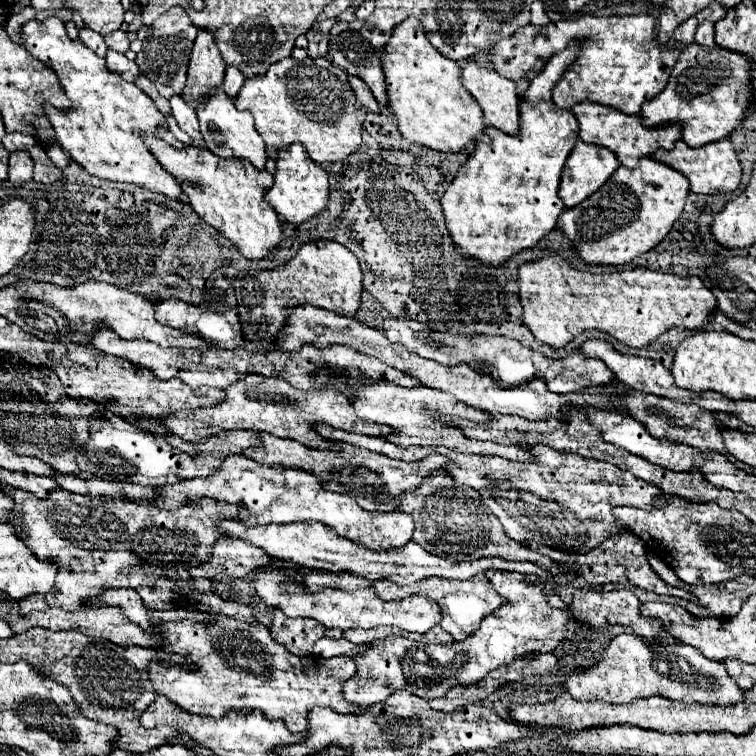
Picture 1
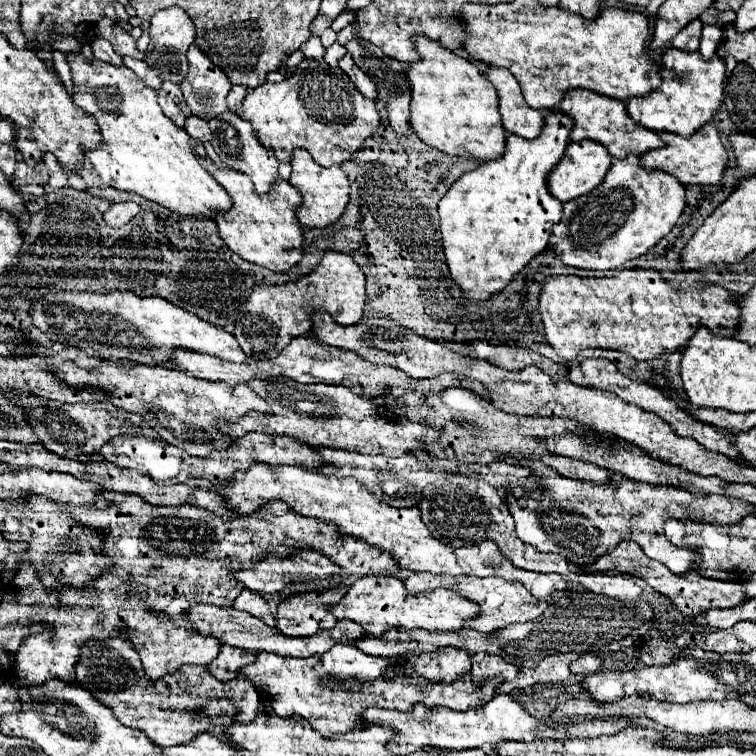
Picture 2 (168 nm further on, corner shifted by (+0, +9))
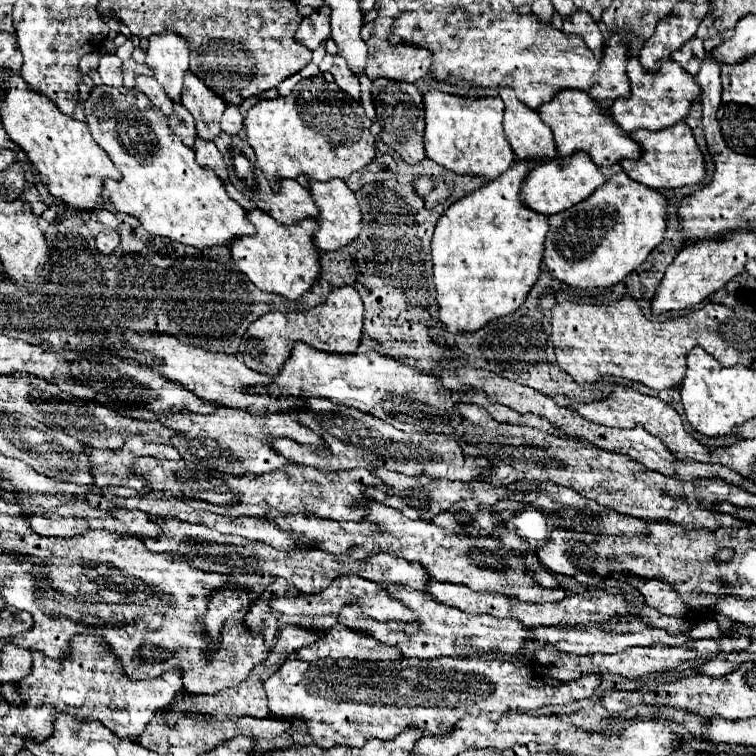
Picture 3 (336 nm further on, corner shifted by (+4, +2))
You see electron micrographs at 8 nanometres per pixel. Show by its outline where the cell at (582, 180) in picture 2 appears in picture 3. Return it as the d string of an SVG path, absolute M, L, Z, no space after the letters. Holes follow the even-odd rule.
M577 152L567 158L557 158L557 160L537 164L529 172L529 178L525 178L525 182L521 184L521 202L525 202L525 206L529 206L531 210L545 214L545 216L559 214L563 210L579 204L581 200L585 200L603 182L605 182L605 178L603 178L601 170L591 162L591 158L585 152Z

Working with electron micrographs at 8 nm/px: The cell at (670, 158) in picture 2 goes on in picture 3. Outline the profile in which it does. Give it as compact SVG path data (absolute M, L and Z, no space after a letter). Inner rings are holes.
M677 122L669 130L635 130L629 132L629 136L643 148L641 158L635 160L621 160L623 172L633 178L635 182L653 188L653 190L665 190L665 188L679 188L687 184L699 184L705 178L705 162L697 148L697 142L685 122Z

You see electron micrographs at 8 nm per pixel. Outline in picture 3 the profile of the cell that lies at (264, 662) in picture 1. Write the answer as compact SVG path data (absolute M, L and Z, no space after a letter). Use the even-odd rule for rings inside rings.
M473 656L473 658L439 658L439 660L417 660L405 658L395 662L353 662L353 660L331 660L321 658L315 662L303 662L299 658L287 660L269 680L265 680L268 707L277 718L299 718L307 724L315 744L321 748L353 746L361 748L371 738L389 740L405 728L419 728L431 734L451 732L457 720L467 714L487 714L489 720L497 722L501 714L509 710L537 710L541 706L557 706L573 700L591 698L601 684L601 674L587 674L573 682L551 680L545 674L533 672L519 660L499 656Z

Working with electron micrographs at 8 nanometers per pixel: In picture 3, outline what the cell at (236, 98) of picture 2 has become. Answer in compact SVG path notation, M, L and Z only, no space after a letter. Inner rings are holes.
M227 106L223 118L221 118L221 130L225 134L239 134L239 130L243 128L243 116L239 112L237 106Z

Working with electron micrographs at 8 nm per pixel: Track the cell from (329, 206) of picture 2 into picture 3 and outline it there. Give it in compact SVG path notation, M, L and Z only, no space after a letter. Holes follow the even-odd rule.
M337 178L327 180L327 182L309 180L309 184L311 184L309 192L321 210L319 232L315 234L317 248L323 252L335 252L335 250L341 250L343 246L351 244L353 240L357 240L357 236L361 234L361 210L359 210L359 202L357 202L355 194L347 188L347 184Z

